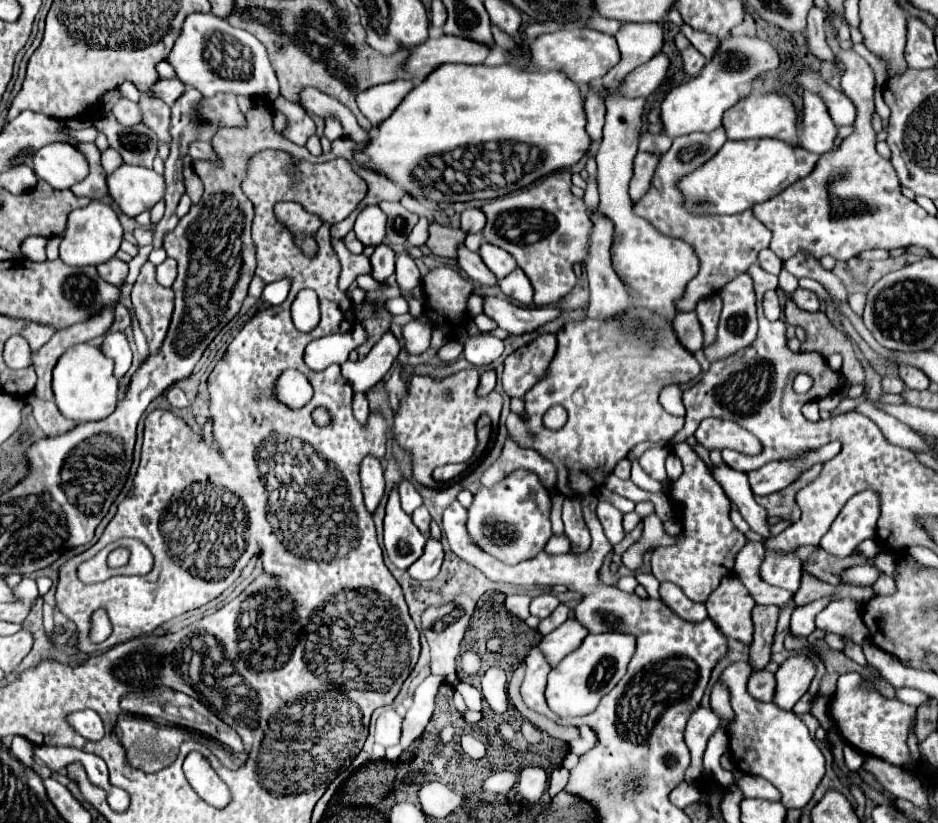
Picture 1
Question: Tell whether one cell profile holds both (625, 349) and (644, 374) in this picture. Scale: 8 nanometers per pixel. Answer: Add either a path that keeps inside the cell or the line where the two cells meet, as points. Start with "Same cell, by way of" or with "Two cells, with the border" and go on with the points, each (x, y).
Same cell, by way of (640, 359)

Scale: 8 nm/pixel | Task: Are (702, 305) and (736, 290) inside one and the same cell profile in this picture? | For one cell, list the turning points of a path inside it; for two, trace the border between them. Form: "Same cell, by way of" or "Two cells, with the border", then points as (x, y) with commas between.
Two cells, with the border (704, 346), (713, 344), (716, 337), (718, 322), (719, 319), (721, 319), (721, 311), (723, 310), (723, 300), (721, 299), (721, 296), (719, 294)

